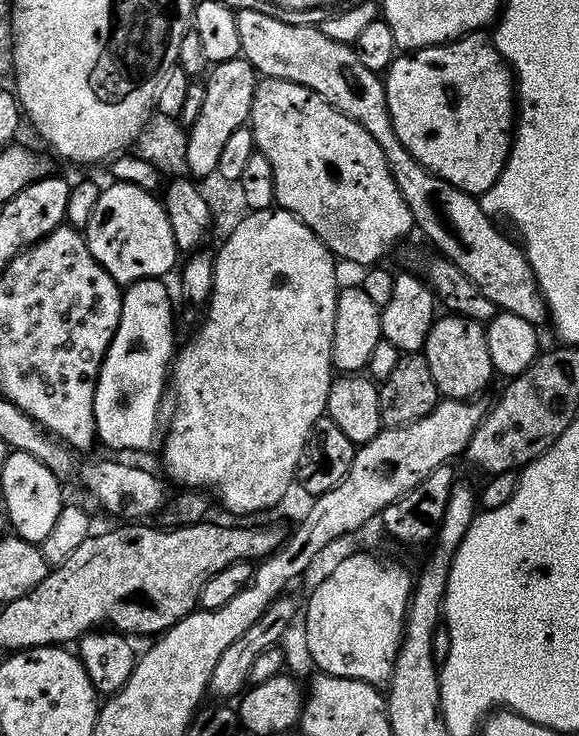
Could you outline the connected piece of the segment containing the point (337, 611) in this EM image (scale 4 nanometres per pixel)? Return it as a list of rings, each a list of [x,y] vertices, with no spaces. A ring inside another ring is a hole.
[[[356,552],[353,556],[344,556],[332,568],[332,573],[313,590],[308,596],[308,605],[303,605],[302,620],[304,616],[304,640],[308,643],[308,656],[317,664],[321,673],[330,676],[341,676],[342,678],[350,678],[351,680],[361,680],[367,684],[375,684],[377,686],[387,685],[392,678],[394,670],[394,662],[396,655],[400,649],[400,643],[404,637],[404,619],[408,613],[408,601],[412,598],[413,577],[408,577],[408,572],[400,564],[391,564],[388,560],[383,560],[380,556],[371,556],[368,552]]]

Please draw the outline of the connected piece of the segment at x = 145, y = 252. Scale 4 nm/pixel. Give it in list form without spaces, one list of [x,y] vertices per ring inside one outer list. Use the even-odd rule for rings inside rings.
[[[112,182],[109,185],[109,188],[101,187],[94,214],[90,214],[83,229],[90,254],[94,254],[106,274],[121,286],[146,278],[167,277],[167,272],[177,267],[178,249],[163,203],[153,193],[133,184]]]

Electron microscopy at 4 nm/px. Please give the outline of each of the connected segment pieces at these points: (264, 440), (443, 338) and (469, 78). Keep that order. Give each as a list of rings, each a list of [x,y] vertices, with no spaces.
[[[273,206],[262,210],[261,212],[249,211],[248,215],[242,218],[242,222],[234,228],[233,232],[225,235],[221,246],[217,252],[214,252],[214,286],[212,287],[212,297],[208,299],[208,307],[206,315],[203,317],[204,325],[189,338],[188,341],[179,345],[178,351],[175,353],[170,369],[170,404],[172,400],[172,421],[167,421],[166,431],[162,436],[162,444],[164,440],[164,472],[163,475],[169,481],[173,480],[176,484],[182,485],[185,489],[207,490],[211,495],[216,495],[220,499],[220,504],[228,512],[233,512],[236,516],[248,516],[251,512],[264,512],[267,508],[272,508],[284,495],[288,492],[288,487],[293,487],[296,478],[296,467],[300,461],[300,455],[304,453],[304,447],[308,441],[310,430],[314,426],[314,422],[318,422],[320,416],[325,415],[328,407],[328,391],[334,379],[334,369],[332,366],[332,339],[334,338],[334,310],[336,309],[336,294],[338,291],[338,283],[336,284],[336,264],[331,252],[319,238],[312,233],[304,223],[294,214],[290,214],[285,208]]]
[[[444,314],[433,319],[432,328],[422,349],[426,362],[430,362],[430,374],[434,374],[434,382],[438,386],[441,397],[450,400],[471,400],[479,397],[480,391],[491,382],[494,369],[490,362],[490,346],[486,346],[485,325],[478,320],[471,320],[465,316]]]
[[[469,34],[446,44],[434,44],[430,48],[418,48],[409,51],[407,54],[397,55],[391,66],[387,68],[383,81],[390,118],[394,122],[394,130],[398,134],[402,146],[406,146],[406,150],[410,150],[410,154],[415,160],[422,162],[422,166],[431,170],[435,176],[441,176],[443,180],[458,186],[464,192],[483,194],[483,192],[496,185],[496,179],[502,174],[504,163],[508,161],[508,151],[512,148],[514,135],[514,77],[512,69],[498,54],[495,43],[489,37],[487,40],[484,34]]]

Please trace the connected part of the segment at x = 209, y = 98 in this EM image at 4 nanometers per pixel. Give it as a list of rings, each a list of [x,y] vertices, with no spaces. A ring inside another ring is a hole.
[[[221,60],[211,65],[203,81],[205,98],[202,110],[192,127],[187,129],[186,162],[193,177],[201,178],[216,171],[218,158],[222,155],[225,143],[234,130],[245,127],[252,115],[254,90],[258,83],[258,73],[249,60]]]

